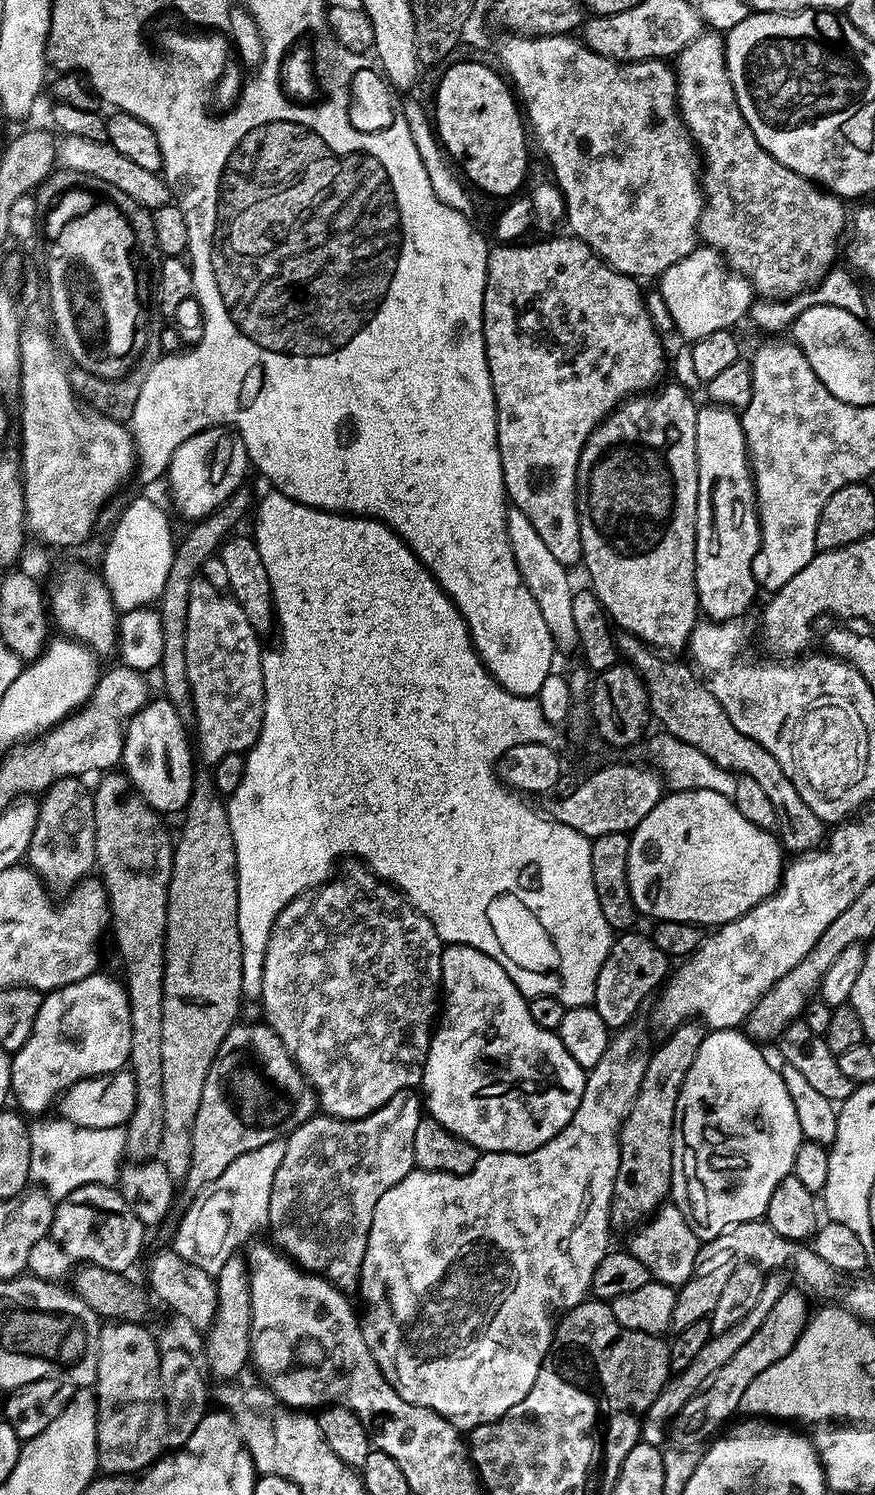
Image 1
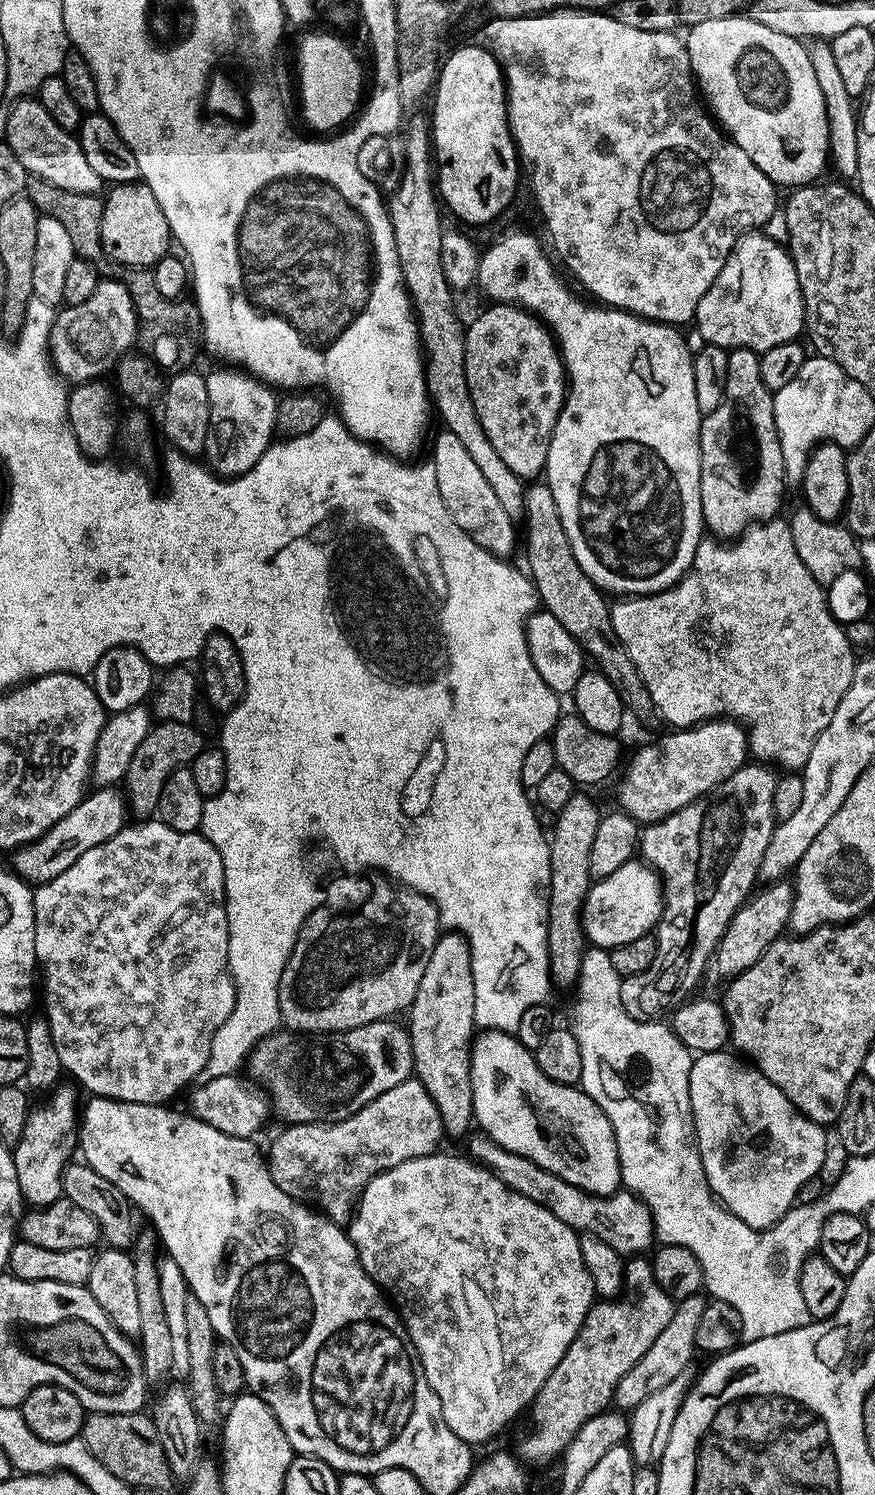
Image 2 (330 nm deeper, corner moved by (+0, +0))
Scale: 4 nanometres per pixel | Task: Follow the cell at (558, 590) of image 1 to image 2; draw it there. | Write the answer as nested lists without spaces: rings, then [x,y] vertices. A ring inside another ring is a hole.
[[[441,431],[432,448],[430,463],[434,466],[438,478],[438,494],[442,494],[442,502],[446,510],[450,510],[450,518],[464,531],[482,550],[501,558],[511,557],[511,552],[518,548],[518,528],[502,510],[494,489],[486,482],[485,476],[478,470],[477,463],[470,458],[469,451],[462,446],[462,441],[450,431]]]

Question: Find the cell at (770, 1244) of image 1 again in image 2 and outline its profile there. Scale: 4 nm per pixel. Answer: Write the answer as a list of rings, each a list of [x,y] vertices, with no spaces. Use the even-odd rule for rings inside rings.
[[[697,1294],[687,1296],[676,1304],[676,1309],[666,1330],[662,1330],[662,1334],[658,1334],[658,1338],[654,1338],[650,1350],[646,1350],[646,1354],[642,1354],[639,1362],[618,1382],[614,1393],[614,1404],[617,1409],[637,1408],[642,1402],[646,1402],[646,1398],[650,1398],[650,1394],[654,1394],[654,1390],[662,1390],[662,1386],[666,1386],[666,1382],[672,1382],[674,1378],[678,1378],[678,1374],[689,1367],[692,1352],[697,1351],[694,1333],[698,1331],[698,1318],[702,1318],[705,1303],[705,1297]]]

